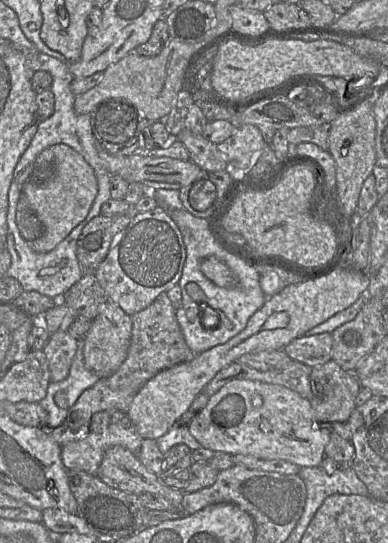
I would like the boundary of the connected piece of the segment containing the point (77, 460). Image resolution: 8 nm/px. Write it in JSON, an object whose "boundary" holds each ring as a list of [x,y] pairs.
{"boundary":[[[116,409],[99,411],[91,417],[89,428],[89,434],[85,438],[62,446],[61,459],[67,469],[96,474],[104,453],[116,445],[127,448],[134,455],[138,455],[143,438],[136,432],[127,412]]]}

